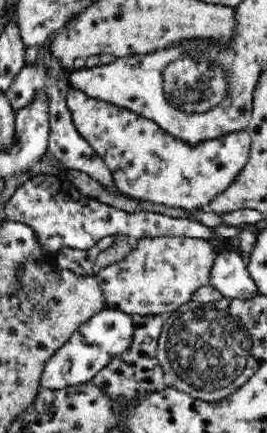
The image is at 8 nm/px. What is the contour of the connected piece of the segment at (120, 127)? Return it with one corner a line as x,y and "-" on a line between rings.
71,87
66,95
73,123
82,138
101,156
106,166
112,171
113,183
116,189
132,199
140,199
164,205
168,208
180,208
188,211
197,209
208,210
208,206
223,194
234,183
236,176
248,162
251,150
251,136
245,129
229,132
214,140
203,140
196,144
184,142
168,134
153,120
140,116
127,108
90,98
85,92

